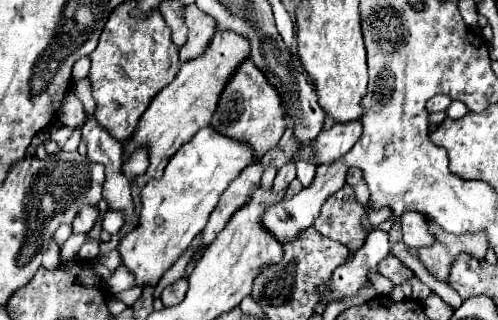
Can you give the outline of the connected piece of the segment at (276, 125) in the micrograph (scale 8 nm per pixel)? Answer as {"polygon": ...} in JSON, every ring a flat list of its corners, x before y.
{"polygon":[[250,59,240,65,228,87,222,91,218,109,210,125,222,135,246,143,254,151,254,163,260,163,264,153,278,145,284,133,284,109,280,103,280,95,270,83,266,83,264,73]]}

